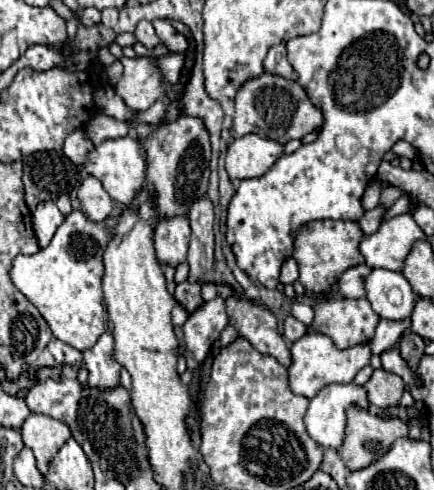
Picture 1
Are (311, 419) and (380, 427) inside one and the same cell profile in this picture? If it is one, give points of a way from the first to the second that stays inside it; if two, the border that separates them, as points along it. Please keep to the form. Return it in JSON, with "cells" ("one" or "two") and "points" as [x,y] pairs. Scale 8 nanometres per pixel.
{"cells":"two","points":[[338,450],[345,438],[346,412],[348,408],[356,405],[360,408],[370,409]]}

